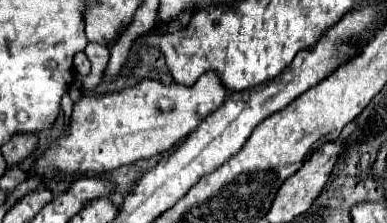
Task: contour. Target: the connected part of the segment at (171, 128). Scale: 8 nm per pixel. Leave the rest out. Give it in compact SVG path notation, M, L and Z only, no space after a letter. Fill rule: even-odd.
M213 72L203 74L193 86L181 86L175 82L165 86L157 80L143 80L141 84L117 94L83 96L73 106L69 134L61 136L43 152L43 156L35 162L35 172L43 172L47 176L45 182L51 182L59 178L59 174L85 174L89 170L105 172L151 158L153 154L163 154L179 140L187 138L211 114L211 110L217 110L225 102L225 96L227 90ZM161 96L175 100L175 110L171 114L157 108L157 100Z

